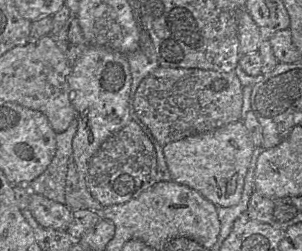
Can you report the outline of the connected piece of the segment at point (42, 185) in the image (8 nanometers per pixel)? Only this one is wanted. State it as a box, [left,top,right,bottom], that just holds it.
[28,120,77,204]

